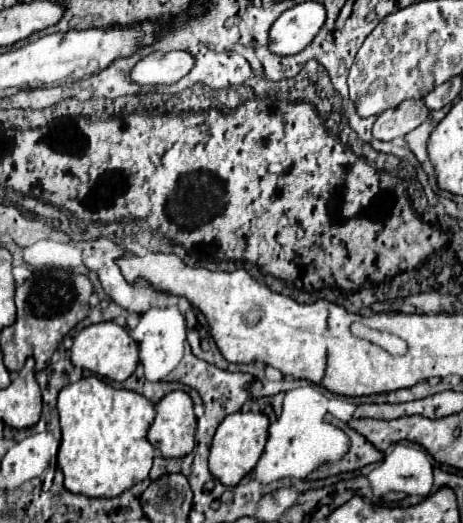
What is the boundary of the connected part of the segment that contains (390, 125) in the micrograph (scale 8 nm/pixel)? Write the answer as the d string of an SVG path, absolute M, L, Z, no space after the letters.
M405 99L395 109L383 111L375 125L373 125L373 137L381 141L391 141L395 137L407 135L415 127L419 127L429 115L429 109L421 99Z

